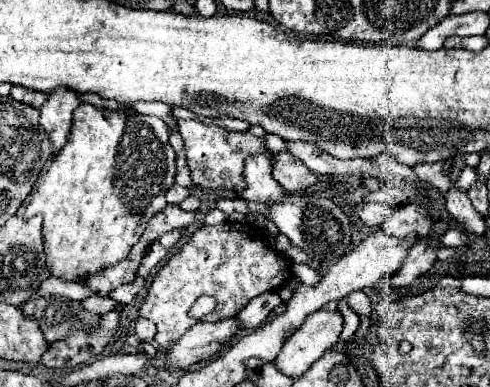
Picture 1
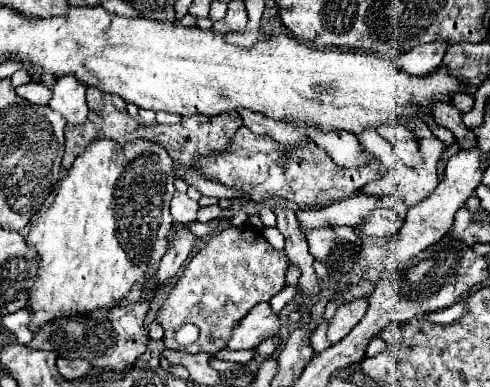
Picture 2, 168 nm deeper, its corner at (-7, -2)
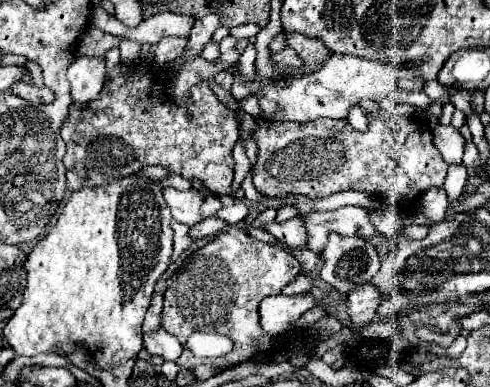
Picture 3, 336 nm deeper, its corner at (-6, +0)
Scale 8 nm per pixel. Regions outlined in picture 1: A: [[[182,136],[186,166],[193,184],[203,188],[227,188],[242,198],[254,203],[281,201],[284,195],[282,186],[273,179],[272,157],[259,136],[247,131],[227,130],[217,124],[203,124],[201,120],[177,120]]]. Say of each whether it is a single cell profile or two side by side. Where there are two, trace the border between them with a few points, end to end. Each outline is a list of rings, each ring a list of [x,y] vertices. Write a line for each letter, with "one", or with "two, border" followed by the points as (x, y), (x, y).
A: two, border (268, 153), (262, 151), (255, 152), (244, 161), (242, 178), (245, 188), (241, 194)

